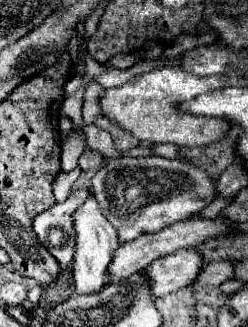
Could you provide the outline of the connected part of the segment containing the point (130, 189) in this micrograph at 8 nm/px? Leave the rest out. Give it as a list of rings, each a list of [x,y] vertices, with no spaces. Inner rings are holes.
[[[120,156],[120,158],[108,160],[108,164],[102,166],[94,174],[92,190],[102,208],[102,214],[116,228],[120,242],[130,242],[132,238],[138,238],[140,234],[158,232],[178,220],[186,220],[194,212],[202,210],[204,206],[208,206],[214,200],[214,182],[208,178],[208,174],[204,170],[200,170],[192,164],[186,164],[178,158],[168,160],[162,156],[144,156],[144,158]]]

